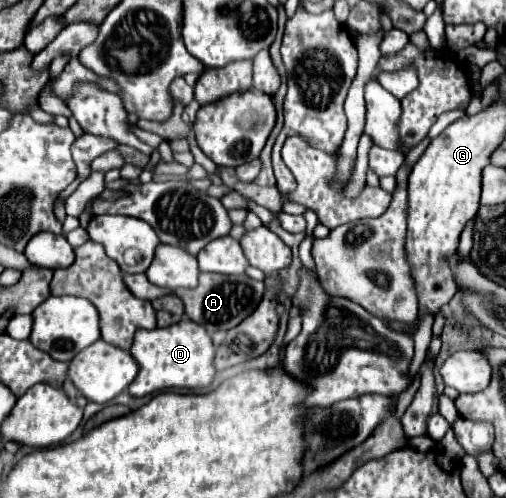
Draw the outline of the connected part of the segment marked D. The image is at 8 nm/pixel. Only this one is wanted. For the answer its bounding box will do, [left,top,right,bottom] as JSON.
[128,319,214,397]

